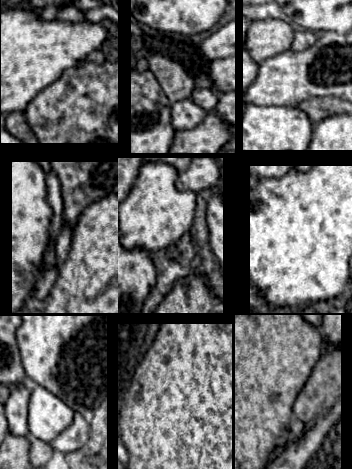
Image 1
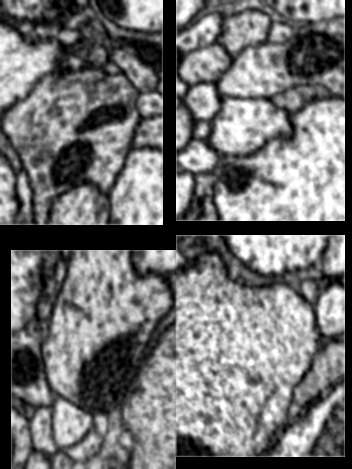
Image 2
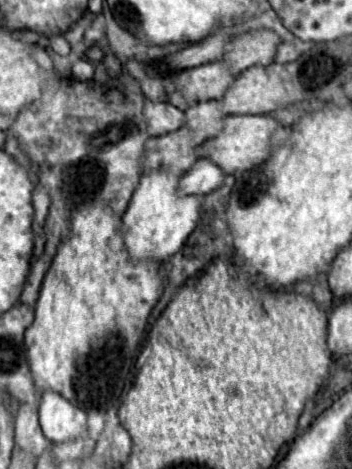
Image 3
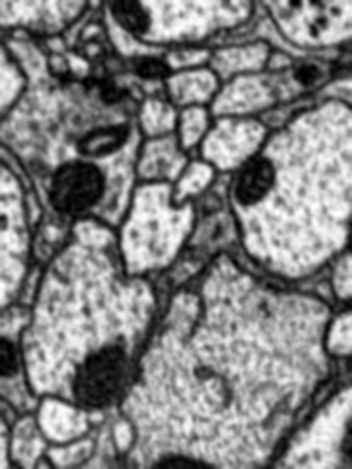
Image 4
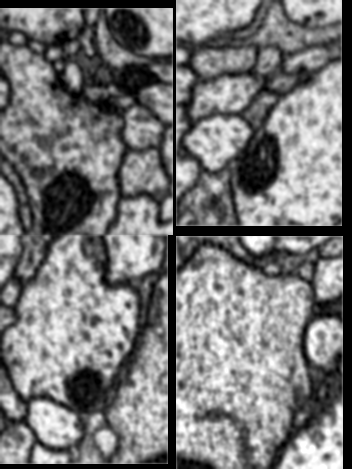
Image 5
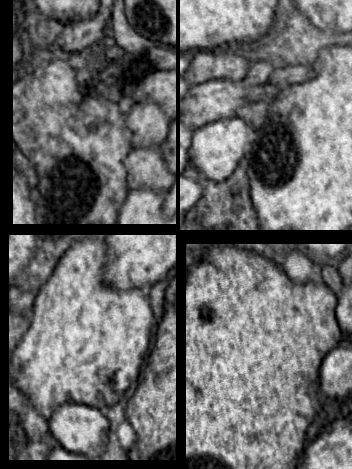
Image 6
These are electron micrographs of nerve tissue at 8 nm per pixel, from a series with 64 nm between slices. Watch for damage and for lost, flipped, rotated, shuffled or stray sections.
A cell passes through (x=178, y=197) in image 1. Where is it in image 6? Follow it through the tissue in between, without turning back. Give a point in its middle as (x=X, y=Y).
(x=140, y=250)

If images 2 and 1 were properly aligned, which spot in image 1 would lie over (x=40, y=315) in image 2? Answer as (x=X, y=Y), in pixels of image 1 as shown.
(x=37, y=302)

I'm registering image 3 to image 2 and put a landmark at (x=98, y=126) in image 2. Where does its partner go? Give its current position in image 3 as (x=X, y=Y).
(x=114, y=140)

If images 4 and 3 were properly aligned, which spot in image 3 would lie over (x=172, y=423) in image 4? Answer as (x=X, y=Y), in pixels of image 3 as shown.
(x=172, y=427)

